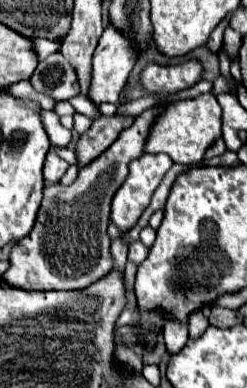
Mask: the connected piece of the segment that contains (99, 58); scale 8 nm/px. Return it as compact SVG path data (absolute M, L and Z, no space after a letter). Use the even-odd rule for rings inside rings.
M108 25L98 41L92 59L92 77L88 99L98 107L100 103L118 103L120 91L136 63L136 43L120 35Z

